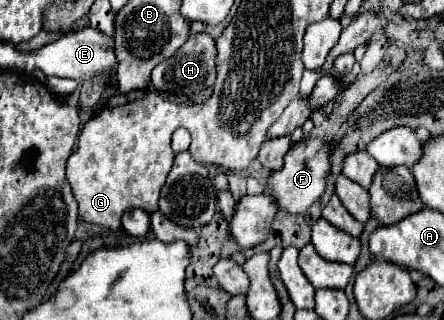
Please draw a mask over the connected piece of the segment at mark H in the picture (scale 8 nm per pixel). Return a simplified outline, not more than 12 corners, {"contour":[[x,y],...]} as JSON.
{"contour":[[191,35],[153,69],[165,95],[193,97],[215,85],[215,41]]}

